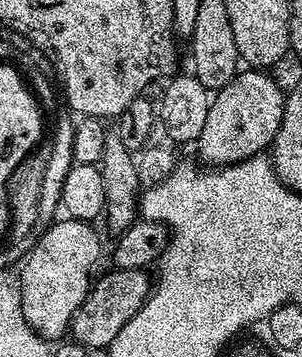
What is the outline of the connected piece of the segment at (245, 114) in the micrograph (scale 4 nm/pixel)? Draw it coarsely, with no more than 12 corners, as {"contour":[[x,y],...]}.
{"contour":[[243,70],[214,93],[197,141],[207,166],[266,153],[284,89]]}

